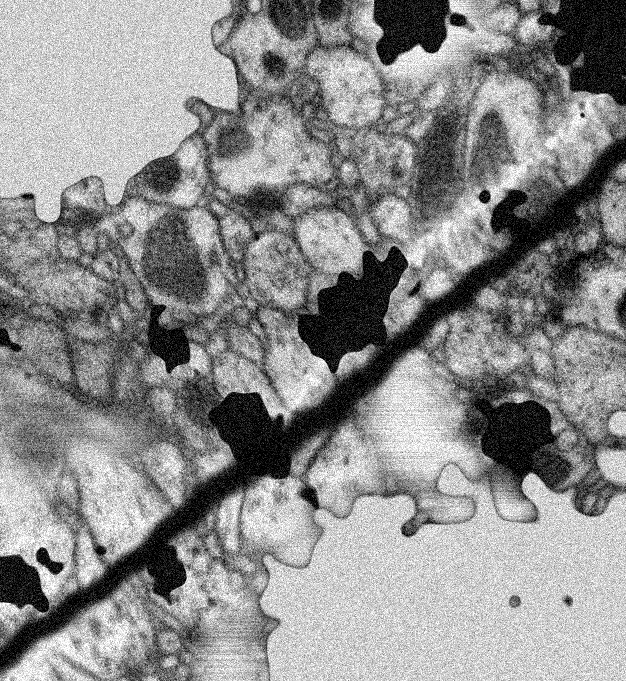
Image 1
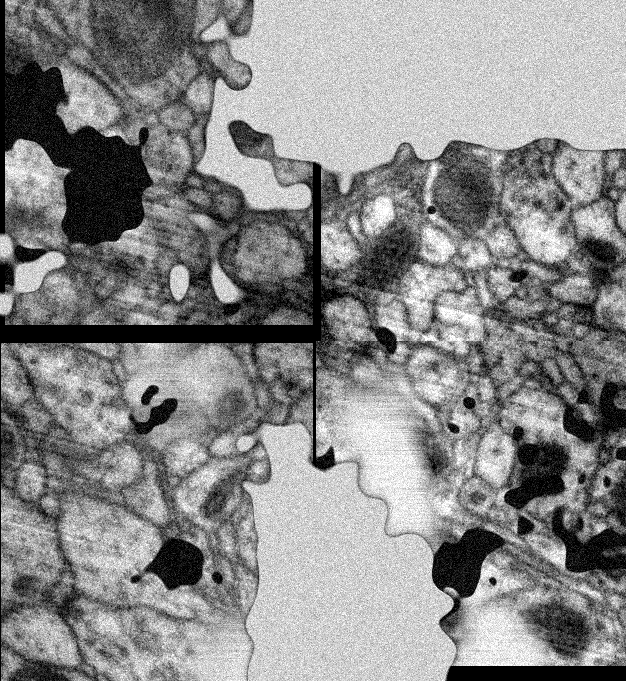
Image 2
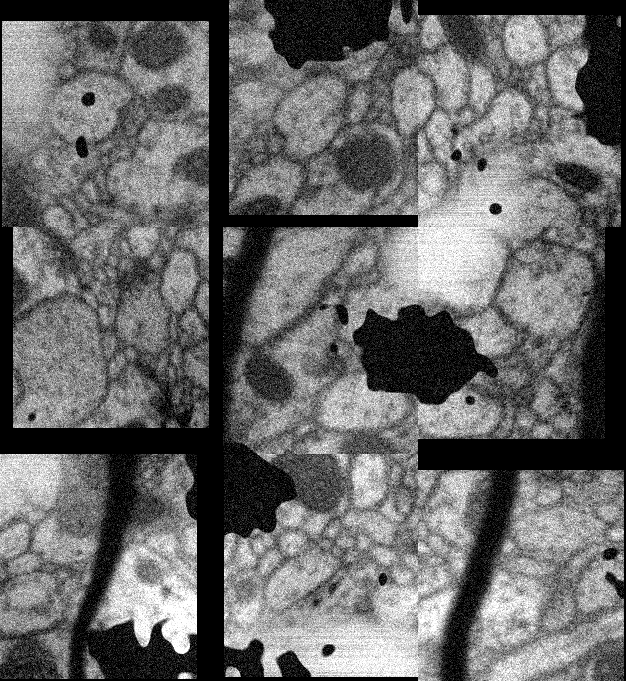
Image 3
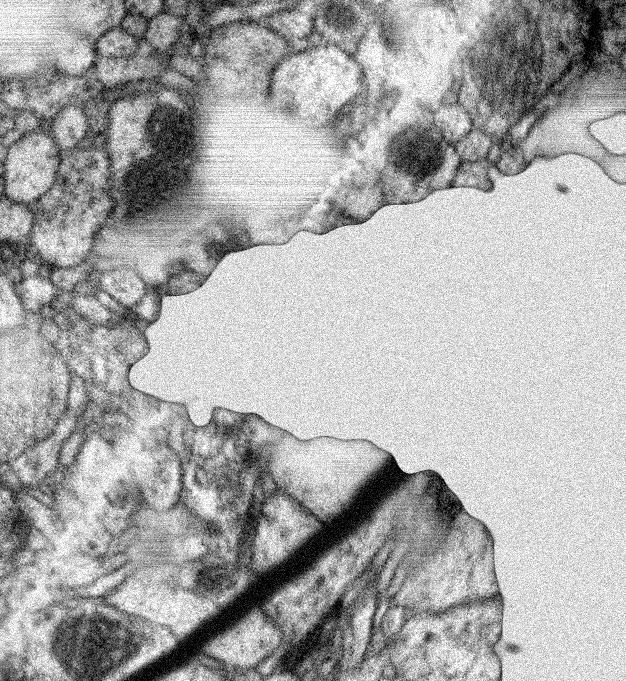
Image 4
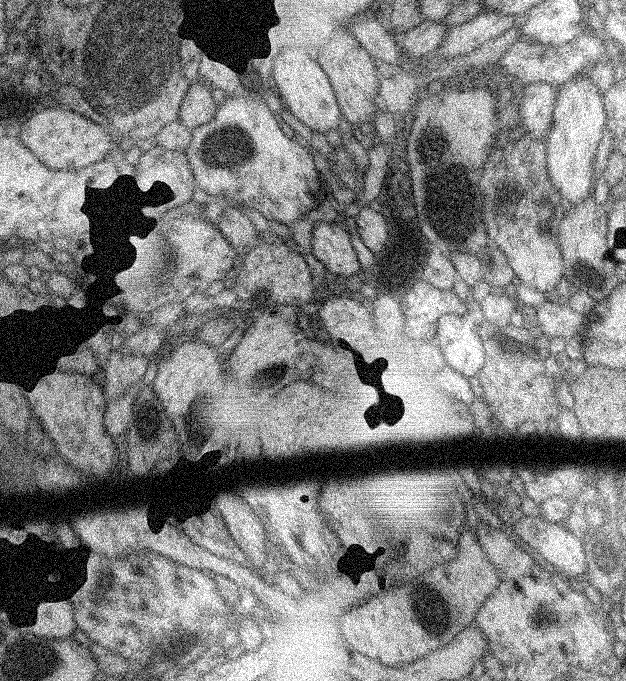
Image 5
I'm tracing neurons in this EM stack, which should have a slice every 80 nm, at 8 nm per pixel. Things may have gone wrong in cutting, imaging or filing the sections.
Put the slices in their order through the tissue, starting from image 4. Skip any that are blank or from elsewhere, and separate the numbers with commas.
4, 2, 5, 3, 1

